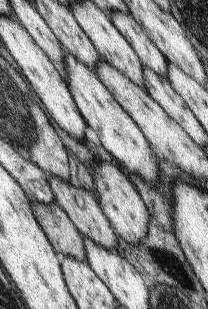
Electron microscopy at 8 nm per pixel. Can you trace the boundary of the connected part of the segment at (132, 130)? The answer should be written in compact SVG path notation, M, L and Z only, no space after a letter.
M65 52L64 66L68 79L68 88L78 110L85 117L90 128L98 134L101 146L124 166L128 172L137 174L137 177L146 182L156 182L158 178L158 166L154 158L153 150L146 140L138 125L130 118L130 115L116 102L98 75L89 66L82 64L72 54Z

